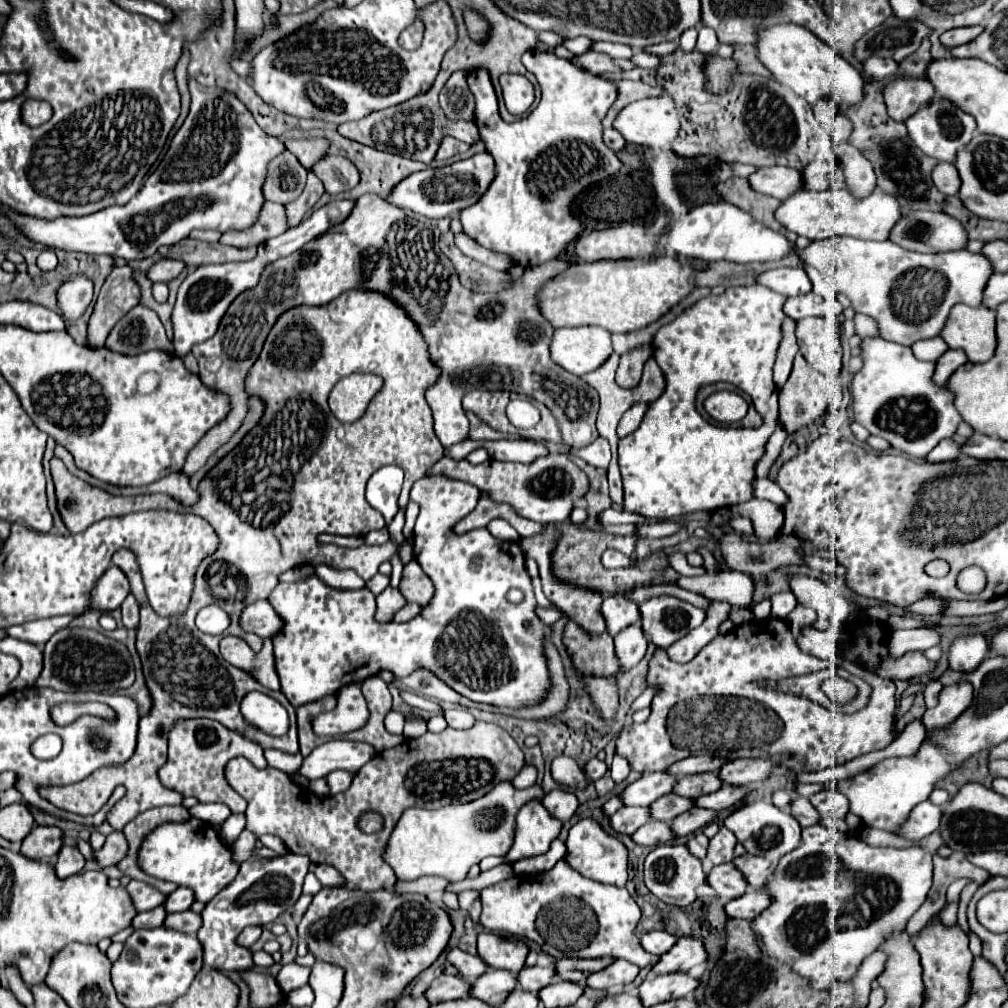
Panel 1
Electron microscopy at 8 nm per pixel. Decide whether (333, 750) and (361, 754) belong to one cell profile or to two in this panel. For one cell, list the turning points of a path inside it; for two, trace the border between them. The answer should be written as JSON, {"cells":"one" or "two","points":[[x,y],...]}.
{"cells":"one","points":[[347,752]]}

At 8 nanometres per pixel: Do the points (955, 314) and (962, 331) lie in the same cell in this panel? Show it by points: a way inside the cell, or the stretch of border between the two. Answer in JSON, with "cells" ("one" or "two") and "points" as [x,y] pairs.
{"cells":"one","points":[[964,329]]}

